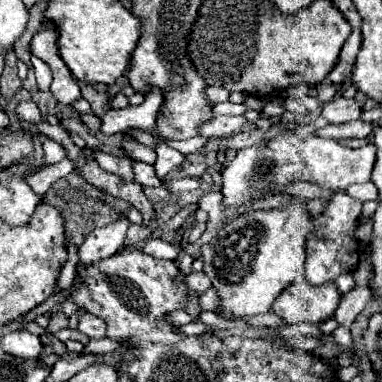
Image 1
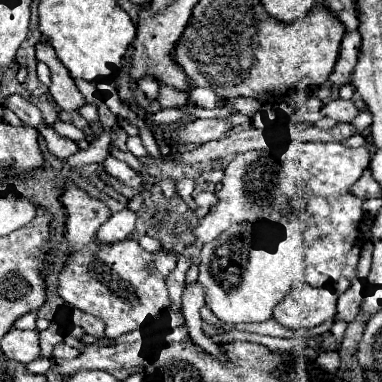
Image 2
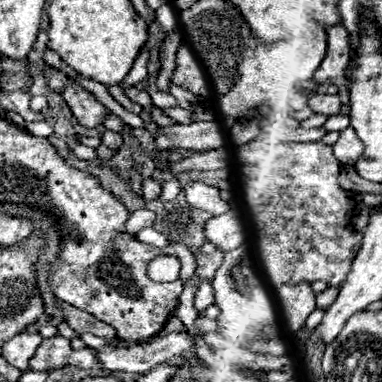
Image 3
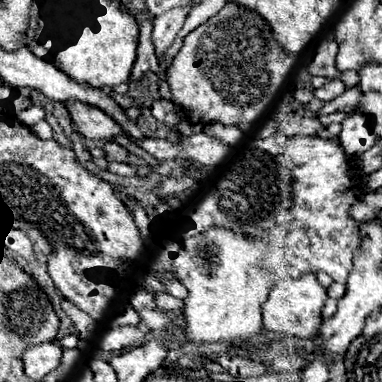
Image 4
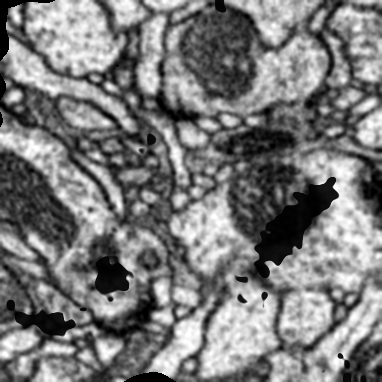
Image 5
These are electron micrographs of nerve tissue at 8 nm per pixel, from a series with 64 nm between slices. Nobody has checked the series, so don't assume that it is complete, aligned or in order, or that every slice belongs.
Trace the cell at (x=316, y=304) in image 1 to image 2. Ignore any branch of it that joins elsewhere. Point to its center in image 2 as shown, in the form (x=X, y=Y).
(x=306, y=307)

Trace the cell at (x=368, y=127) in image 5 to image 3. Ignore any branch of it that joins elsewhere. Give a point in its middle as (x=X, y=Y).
(x=349, y=148)

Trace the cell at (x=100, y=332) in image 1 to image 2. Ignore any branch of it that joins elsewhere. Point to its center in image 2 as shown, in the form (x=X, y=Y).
(x=92, y=325)

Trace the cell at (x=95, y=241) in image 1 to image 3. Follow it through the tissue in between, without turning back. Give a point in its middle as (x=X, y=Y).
(x=139, y=219)

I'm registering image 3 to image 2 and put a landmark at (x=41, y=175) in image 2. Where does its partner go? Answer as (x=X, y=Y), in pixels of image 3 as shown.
(x=49, y=180)

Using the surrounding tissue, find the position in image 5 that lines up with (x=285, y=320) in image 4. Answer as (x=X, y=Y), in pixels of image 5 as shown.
(x=296, y=328)

